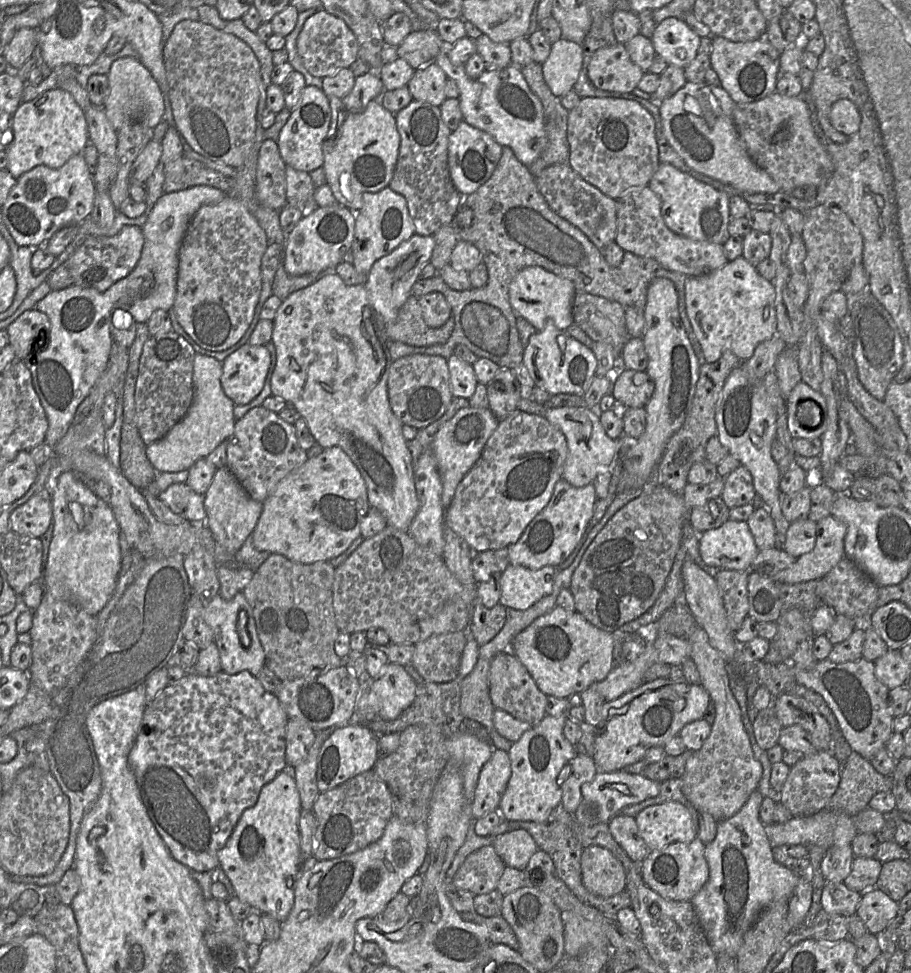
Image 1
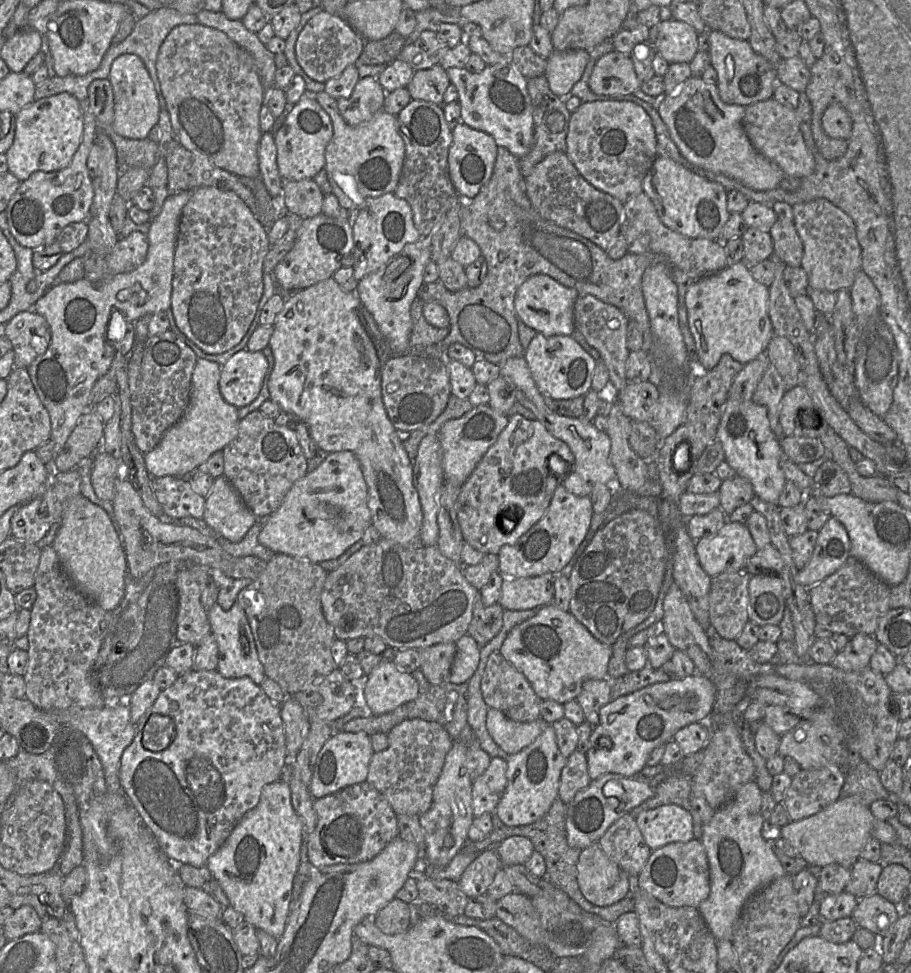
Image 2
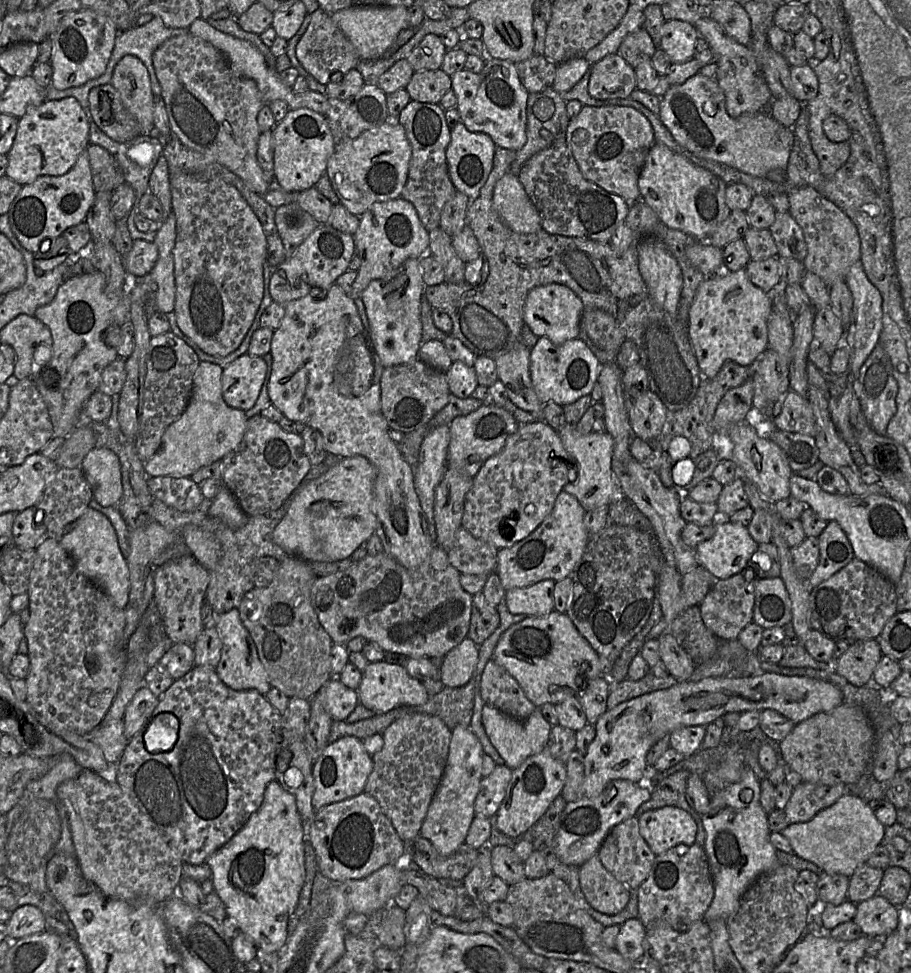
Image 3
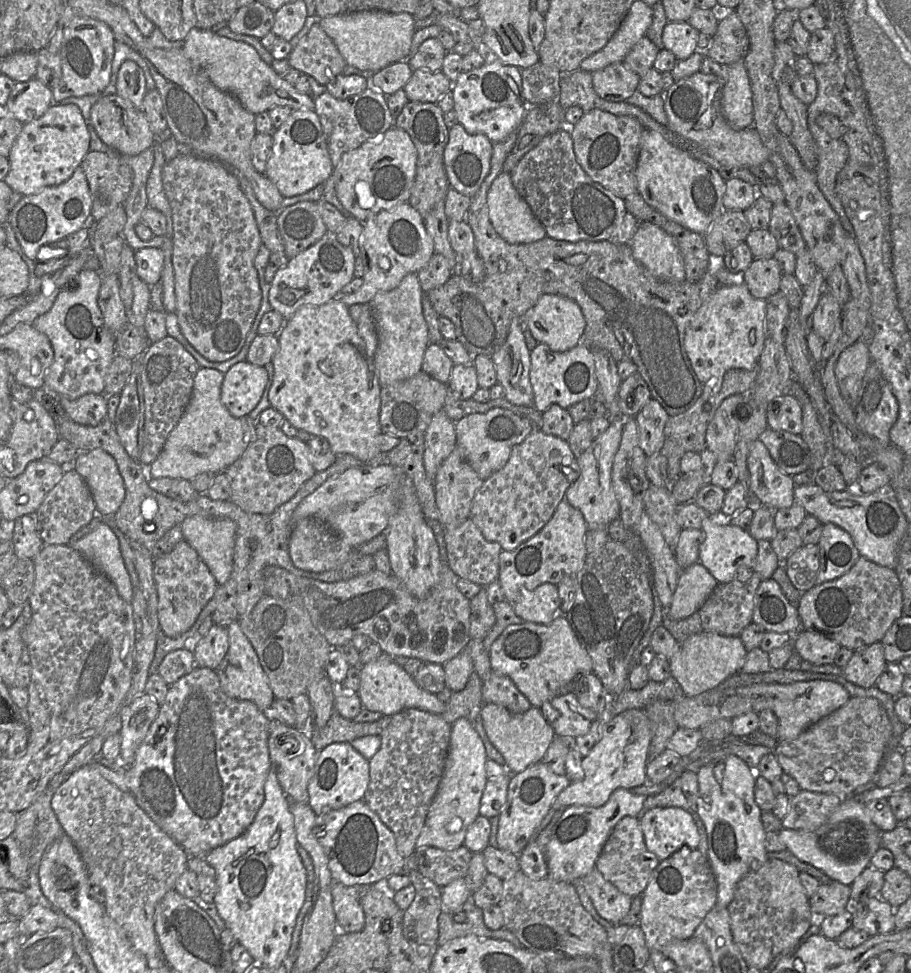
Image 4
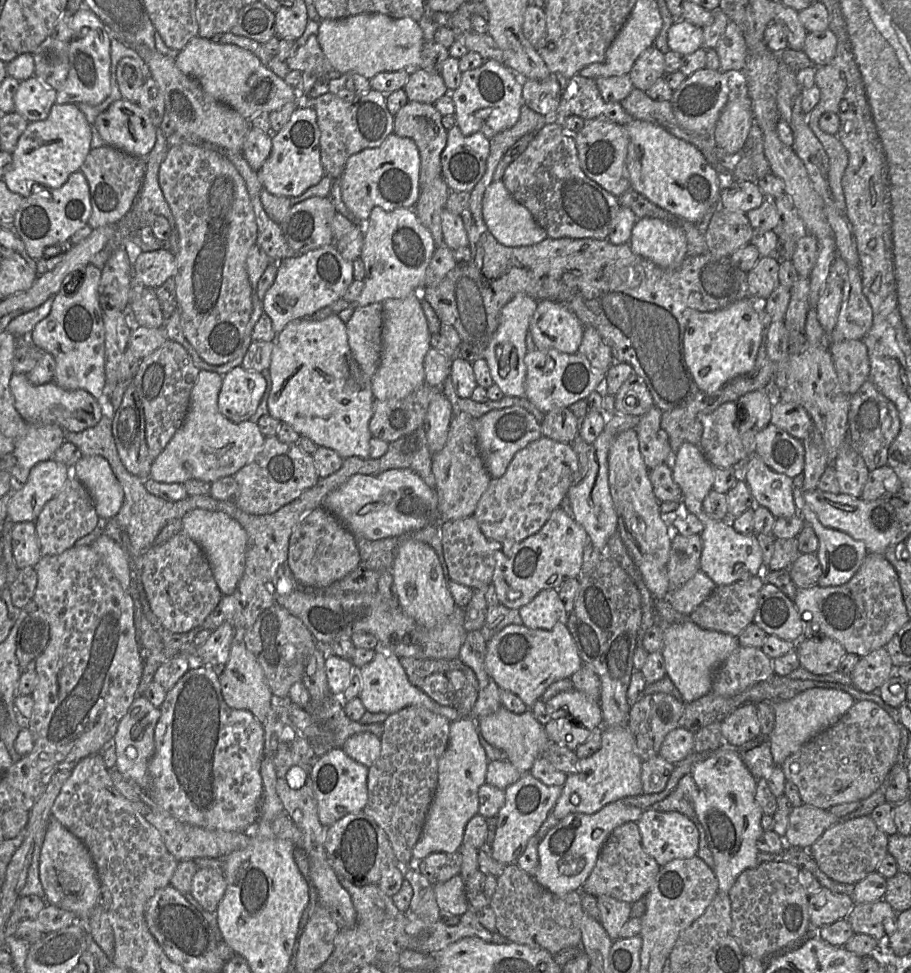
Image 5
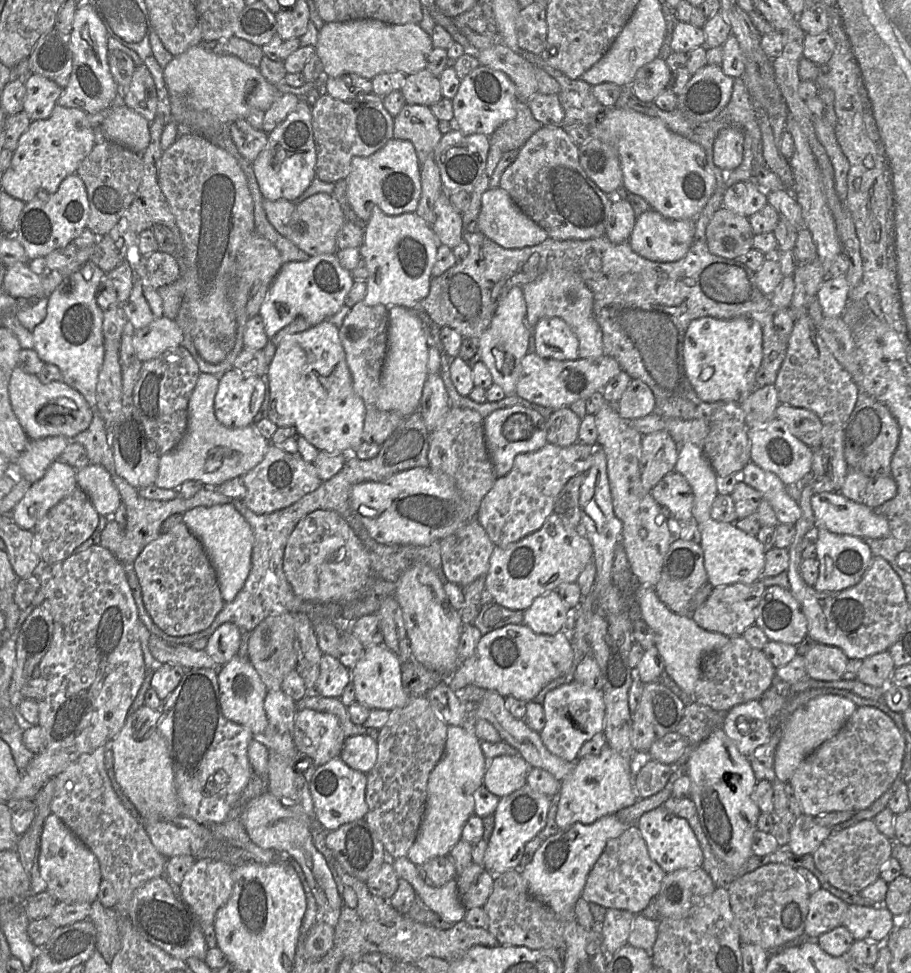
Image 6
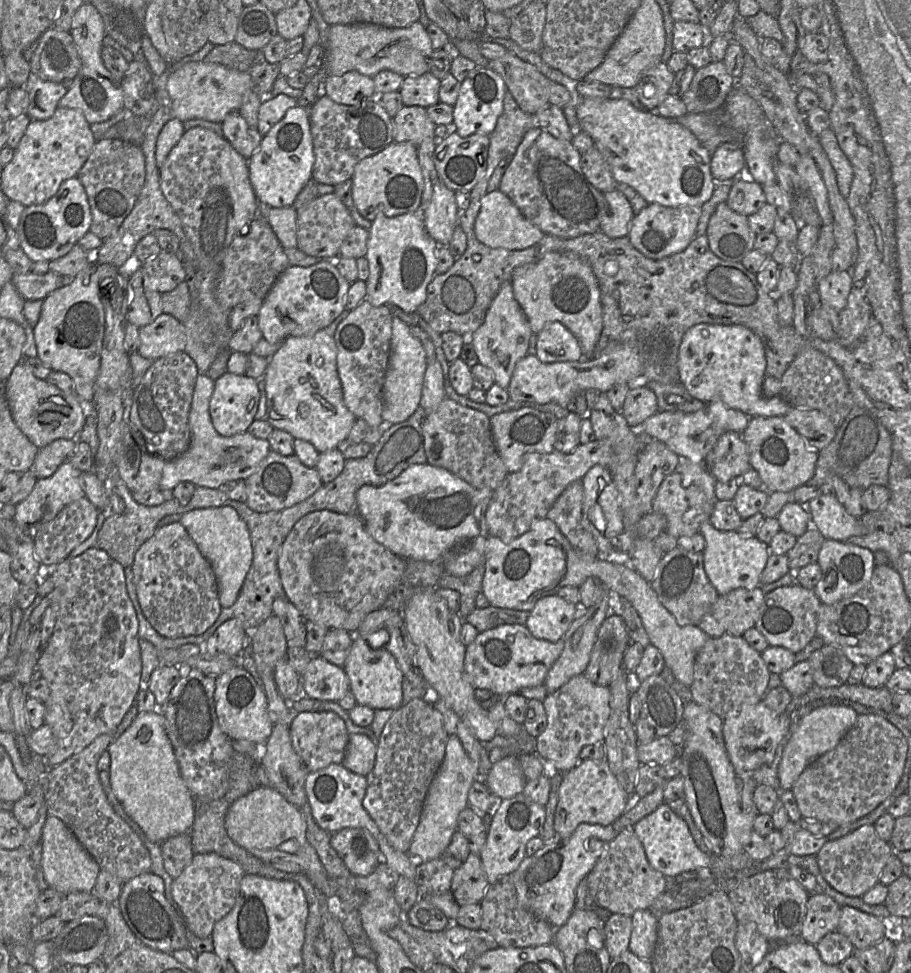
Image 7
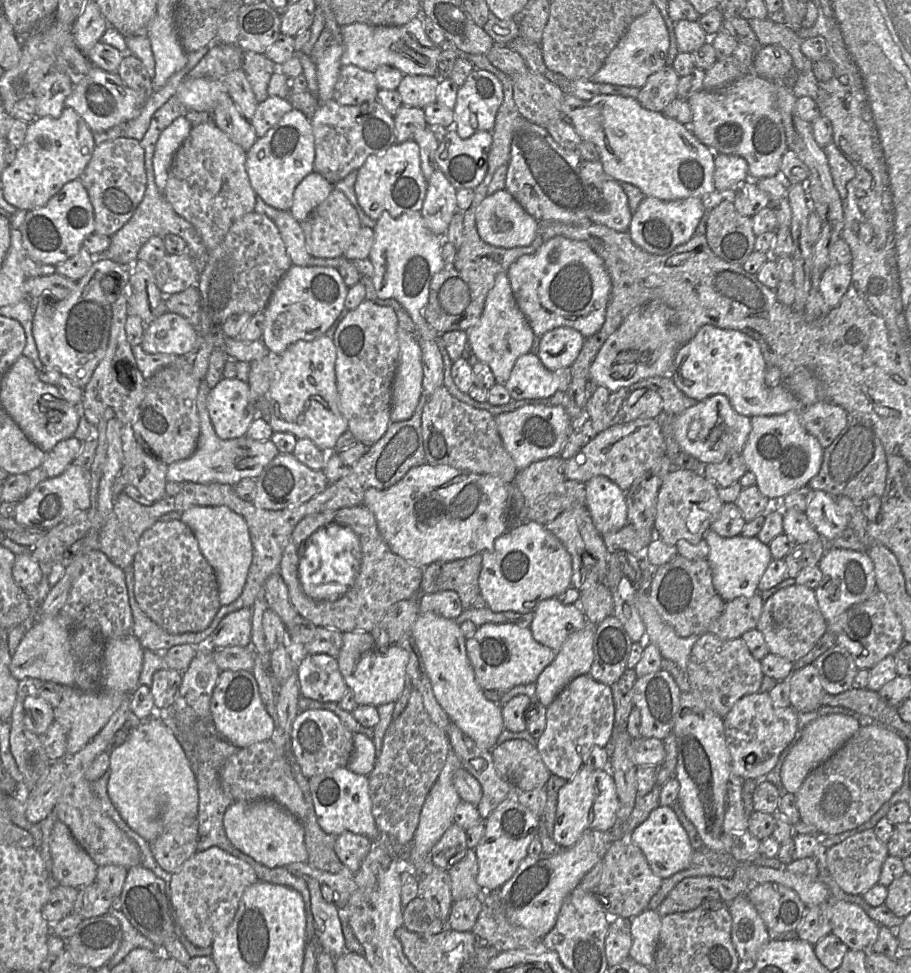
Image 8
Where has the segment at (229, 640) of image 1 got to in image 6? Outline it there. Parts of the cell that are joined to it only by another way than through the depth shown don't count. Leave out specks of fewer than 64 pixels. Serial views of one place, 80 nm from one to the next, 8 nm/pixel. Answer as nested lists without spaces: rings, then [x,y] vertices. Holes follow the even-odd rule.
[[[237,655],[218,668],[219,701],[223,716],[234,723],[249,729],[254,737],[261,737],[268,725],[264,709],[267,688],[249,659],[241,659]]]

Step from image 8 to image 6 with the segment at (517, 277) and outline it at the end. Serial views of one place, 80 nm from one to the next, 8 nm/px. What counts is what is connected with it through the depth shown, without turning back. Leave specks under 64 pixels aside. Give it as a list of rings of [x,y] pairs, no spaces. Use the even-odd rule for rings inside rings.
[[[547,269],[537,279],[521,288],[526,303],[529,327],[533,328],[543,318],[559,317],[577,336],[580,359],[598,359],[605,355],[601,327],[593,314],[592,293],[577,274],[564,269]]]

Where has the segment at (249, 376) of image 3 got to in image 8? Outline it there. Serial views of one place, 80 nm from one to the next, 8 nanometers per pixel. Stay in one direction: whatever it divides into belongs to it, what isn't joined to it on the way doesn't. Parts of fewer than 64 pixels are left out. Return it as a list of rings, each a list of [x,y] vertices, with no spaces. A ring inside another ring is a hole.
[[[223,377],[209,391],[206,405],[214,431],[223,440],[246,435],[257,417],[248,383],[236,377]]]

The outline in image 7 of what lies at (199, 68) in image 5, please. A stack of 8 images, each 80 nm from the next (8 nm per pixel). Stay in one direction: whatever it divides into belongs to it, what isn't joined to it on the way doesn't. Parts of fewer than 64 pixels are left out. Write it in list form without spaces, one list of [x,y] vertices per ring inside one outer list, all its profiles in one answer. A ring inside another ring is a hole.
[[[205,61],[188,62],[182,65],[171,72],[166,83],[172,117],[182,122],[203,119],[222,123],[230,112],[239,110],[244,95],[253,88],[254,84],[248,72]]]

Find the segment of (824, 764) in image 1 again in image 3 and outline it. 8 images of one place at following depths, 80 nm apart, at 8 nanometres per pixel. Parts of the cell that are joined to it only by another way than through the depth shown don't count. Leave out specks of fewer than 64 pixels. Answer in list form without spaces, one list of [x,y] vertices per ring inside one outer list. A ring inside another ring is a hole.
[[[801,781],[792,789],[792,795],[784,809],[788,823],[811,820],[817,813],[833,805],[845,793],[845,784],[821,785]]]

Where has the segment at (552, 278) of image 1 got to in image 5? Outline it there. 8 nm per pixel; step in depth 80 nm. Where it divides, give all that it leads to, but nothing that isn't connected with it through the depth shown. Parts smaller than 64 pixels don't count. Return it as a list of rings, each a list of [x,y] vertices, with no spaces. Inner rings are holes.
[[[551,299],[537,302],[529,331],[539,350],[555,349],[566,354],[578,352],[584,326],[565,304]]]

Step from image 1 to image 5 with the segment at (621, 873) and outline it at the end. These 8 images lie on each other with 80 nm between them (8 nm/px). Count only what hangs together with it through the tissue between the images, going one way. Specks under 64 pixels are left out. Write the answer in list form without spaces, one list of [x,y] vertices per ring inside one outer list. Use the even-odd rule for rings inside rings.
[[[607,895],[596,897],[601,914],[600,924],[612,941],[619,939],[623,925],[631,918],[631,904]]]

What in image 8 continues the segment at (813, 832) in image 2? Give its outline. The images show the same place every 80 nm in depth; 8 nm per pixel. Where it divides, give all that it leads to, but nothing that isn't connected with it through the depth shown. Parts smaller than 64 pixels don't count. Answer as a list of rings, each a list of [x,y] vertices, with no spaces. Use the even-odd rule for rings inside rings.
[[[873,829],[857,833],[826,851],[829,872],[838,886],[847,894],[863,895],[872,886],[879,883],[882,865],[887,858],[886,843],[881,842]]]

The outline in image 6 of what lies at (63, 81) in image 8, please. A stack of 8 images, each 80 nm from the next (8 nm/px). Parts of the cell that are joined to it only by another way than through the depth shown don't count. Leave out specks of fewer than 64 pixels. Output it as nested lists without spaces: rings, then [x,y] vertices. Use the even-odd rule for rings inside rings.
[[[30,73],[21,80],[26,88],[23,112],[31,121],[49,118],[64,89],[37,74]]]

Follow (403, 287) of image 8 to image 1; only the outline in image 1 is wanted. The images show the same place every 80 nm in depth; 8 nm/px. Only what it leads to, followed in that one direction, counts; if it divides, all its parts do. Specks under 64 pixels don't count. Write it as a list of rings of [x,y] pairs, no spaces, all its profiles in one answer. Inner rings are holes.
[[[389,186],[382,190],[362,195],[363,205],[355,213],[354,236],[351,245],[352,265],[358,273],[368,275],[374,262],[390,254],[403,241],[415,234],[415,228],[408,212],[406,199]]]

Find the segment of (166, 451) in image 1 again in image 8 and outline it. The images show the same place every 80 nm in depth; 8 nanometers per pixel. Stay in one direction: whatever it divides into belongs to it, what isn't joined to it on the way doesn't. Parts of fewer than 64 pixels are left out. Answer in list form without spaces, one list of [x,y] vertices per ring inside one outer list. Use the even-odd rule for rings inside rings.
[[[202,380],[197,395],[197,411],[200,423],[200,435],[195,452],[188,458],[167,466],[166,480],[193,483],[222,483],[234,486],[243,479],[256,479],[266,466],[279,454],[275,444],[270,440],[257,441],[246,435],[223,440],[217,436],[207,410],[207,396],[211,388]]]

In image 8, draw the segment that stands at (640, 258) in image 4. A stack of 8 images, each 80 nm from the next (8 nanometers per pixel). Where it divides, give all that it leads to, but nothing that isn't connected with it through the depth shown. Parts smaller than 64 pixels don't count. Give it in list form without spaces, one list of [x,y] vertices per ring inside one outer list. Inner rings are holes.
[[[644,197],[631,218],[628,232],[632,241],[652,254],[666,254],[689,241],[707,211],[707,201],[696,197],[678,200],[660,200]]]

